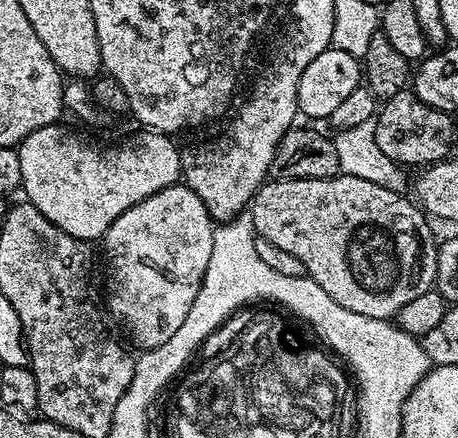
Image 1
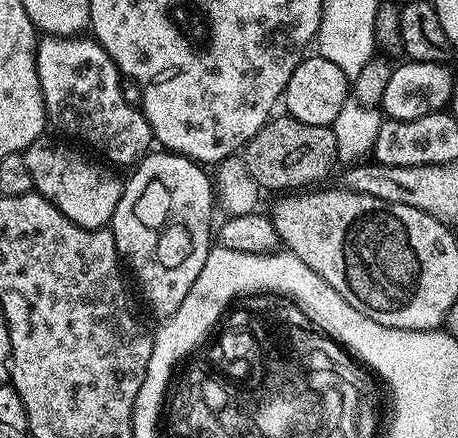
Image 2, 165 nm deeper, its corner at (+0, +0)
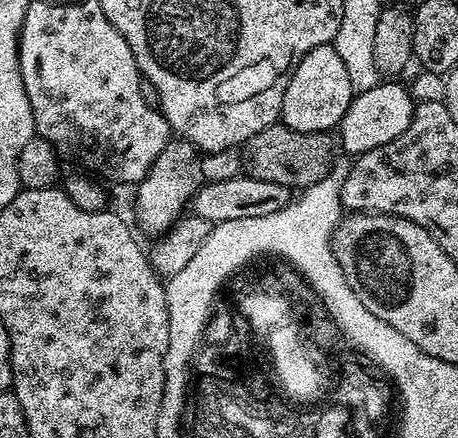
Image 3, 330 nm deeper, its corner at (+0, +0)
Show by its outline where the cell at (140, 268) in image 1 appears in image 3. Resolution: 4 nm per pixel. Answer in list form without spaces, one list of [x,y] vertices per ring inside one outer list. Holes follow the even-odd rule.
[[[179,138],[173,139],[158,154],[154,166],[145,174],[143,180],[135,185],[136,192],[136,224],[152,238],[159,237],[181,219],[183,208],[191,205],[192,197],[200,191],[206,177],[200,169],[201,157],[193,144]]]

